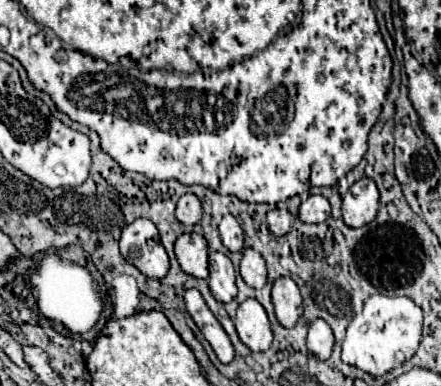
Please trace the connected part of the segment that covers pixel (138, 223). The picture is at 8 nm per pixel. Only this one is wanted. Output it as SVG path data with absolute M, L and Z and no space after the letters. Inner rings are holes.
M136 219L124 227L120 237L120 253L146 277L162 279L170 269L158 229L150 219Z

